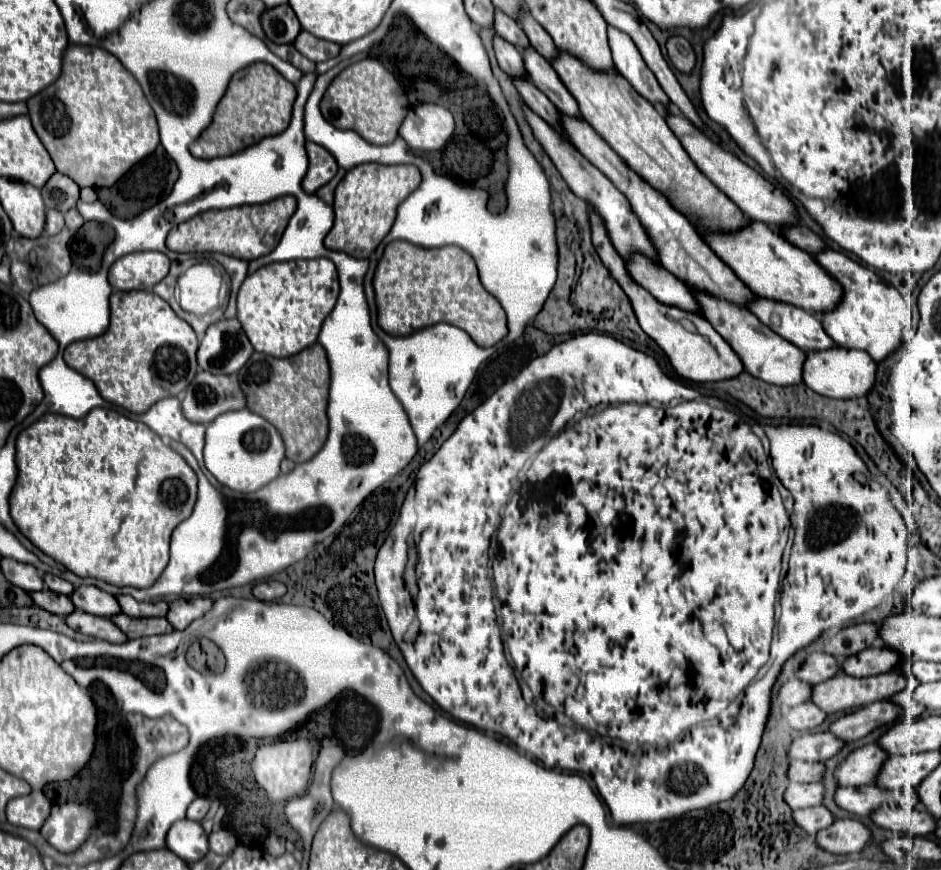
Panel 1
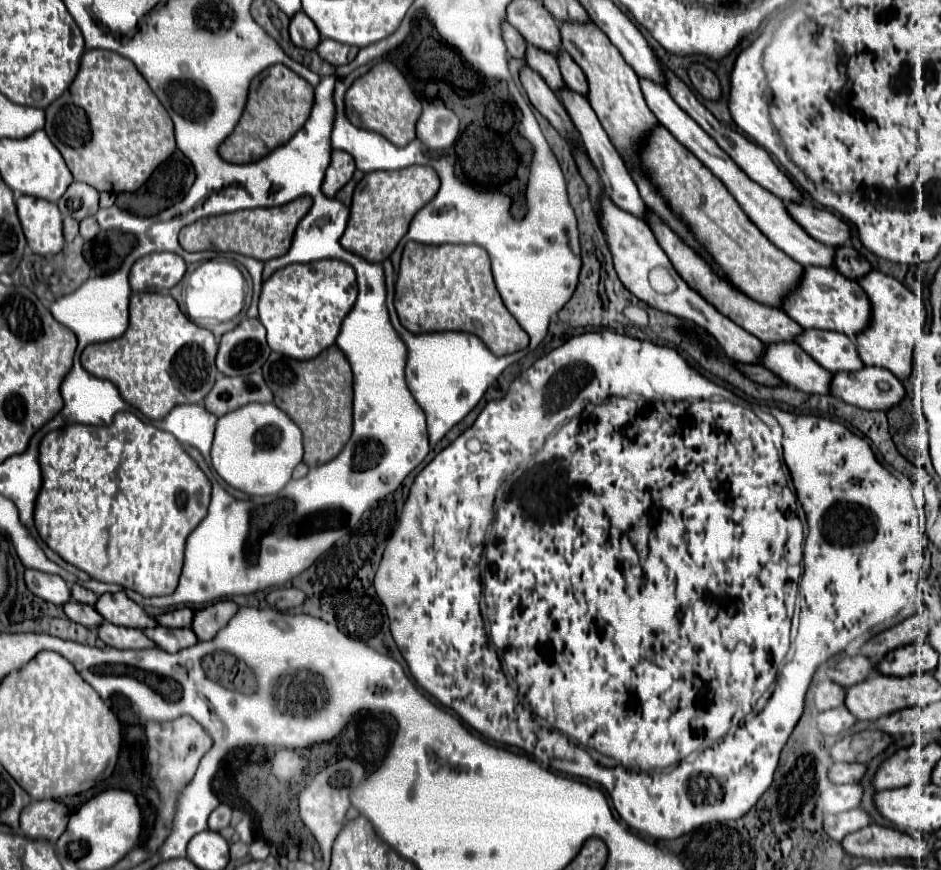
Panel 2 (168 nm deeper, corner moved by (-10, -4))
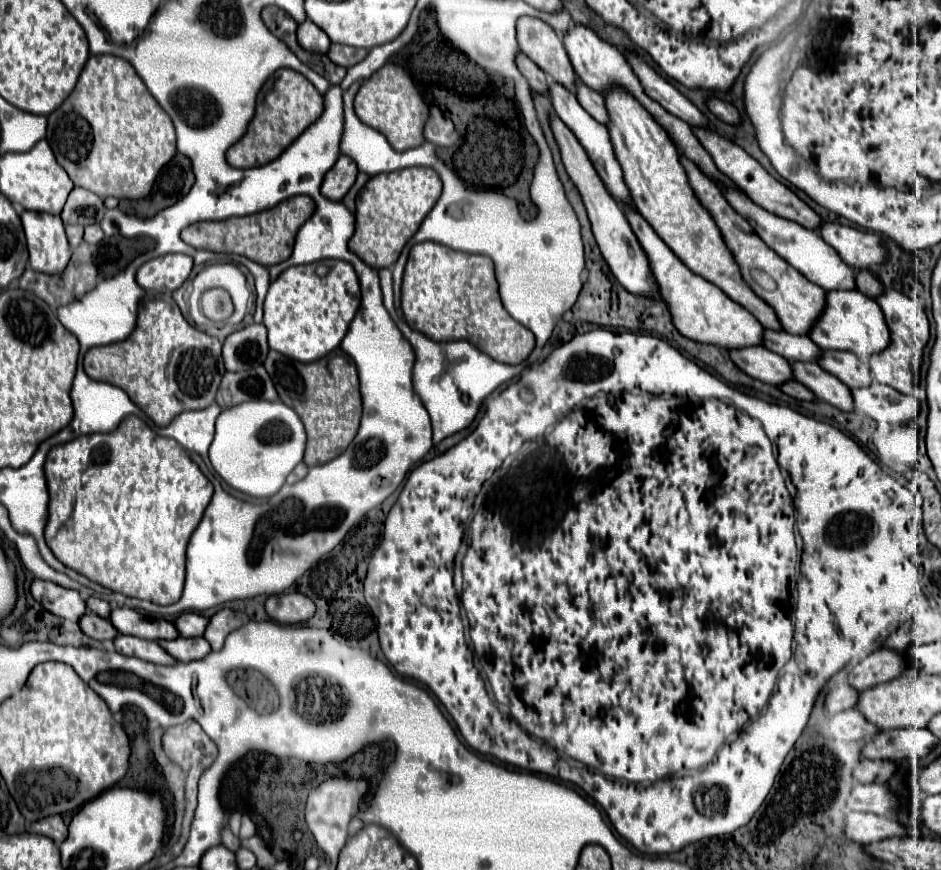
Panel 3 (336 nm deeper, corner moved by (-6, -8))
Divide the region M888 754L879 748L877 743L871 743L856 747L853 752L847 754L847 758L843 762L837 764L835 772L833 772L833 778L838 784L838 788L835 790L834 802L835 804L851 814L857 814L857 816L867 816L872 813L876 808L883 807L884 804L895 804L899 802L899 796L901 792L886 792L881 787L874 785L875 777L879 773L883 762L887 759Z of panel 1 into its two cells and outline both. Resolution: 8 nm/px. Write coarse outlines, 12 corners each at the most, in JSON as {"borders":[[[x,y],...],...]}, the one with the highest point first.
{"borders":[[[877,743],[856,747],[837,764],[838,786],[874,783],[888,754]],[[874,783],[838,786],[840,809],[867,816],[884,804],[895,804],[901,792],[886,792]]]}

